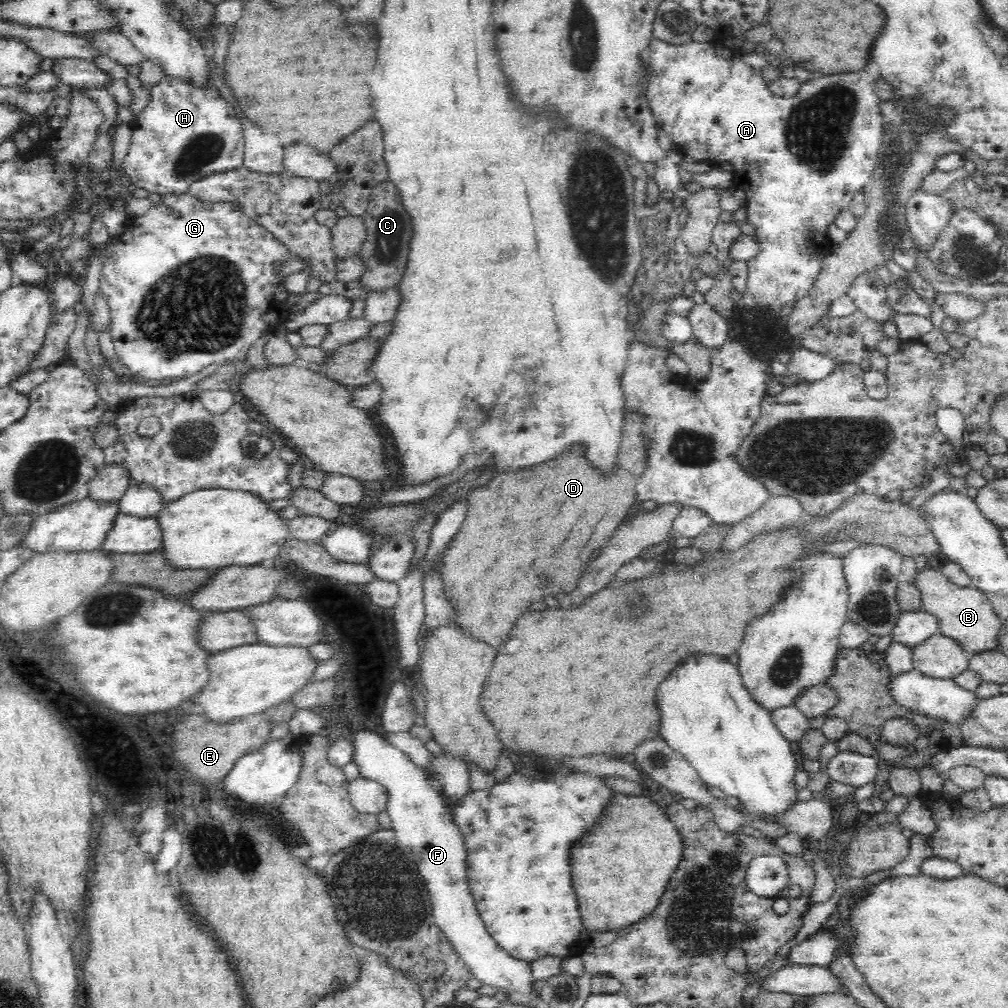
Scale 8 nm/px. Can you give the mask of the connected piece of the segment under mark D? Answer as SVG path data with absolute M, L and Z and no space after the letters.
M630 405L624 406L624 422L622 422L620 448L618 448L618 458L613 461L613 468L604 470L594 468L586 458L586 448L582 444L572 444L572 448L566 448L560 456L556 456L554 460L550 462L542 462L542 464L536 464L536 466L530 466L526 470L520 470L520 472L505 472L496 474L487 484L476 488L473 492L470 492L468 496L468 510L466 511L466 520L464 520L463 526L460 526L460 530L454 538L448 548L441 556L441 562L438 566L438 573L443 578L444 588L446 588L446 594L454 598L456 602L456 610L458 610L458 618L456 622L462 626L462 628L468 628L468 632L472 632L472 636L476 636L478 640L486 640L488 644L492 646L498 646L502 640L504 640L504 634L510 632L512 624L516 622L516 618L520 614L524 614L528 610L528 606L532 602L542 601L549 595L556 596L556 593L572 592L576 588L576 584L580 580L581 574L586 570L586 567L591 561L591 554L594 550L598 550L600 546L604 546L610 537L614 535L617 527L626 520L629 508L635 501L636 486L642 474L648 468L648 453L650 452L651 440L647 440L646 433L646 418L642 412L636 412Z

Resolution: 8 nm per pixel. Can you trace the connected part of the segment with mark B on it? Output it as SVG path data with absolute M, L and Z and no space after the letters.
M927 566L916 572L913 582L922 594L923 610L938 618L941 634L957 640L968 657L999 650L1000 620L984 592L974 586L961 587L951 583L941 570Z

